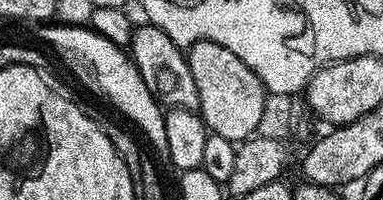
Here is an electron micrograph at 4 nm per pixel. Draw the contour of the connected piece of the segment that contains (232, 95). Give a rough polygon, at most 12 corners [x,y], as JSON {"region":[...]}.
{"region":[[228,47],[185,50],[207,130],[255,136],[268,94]]}

